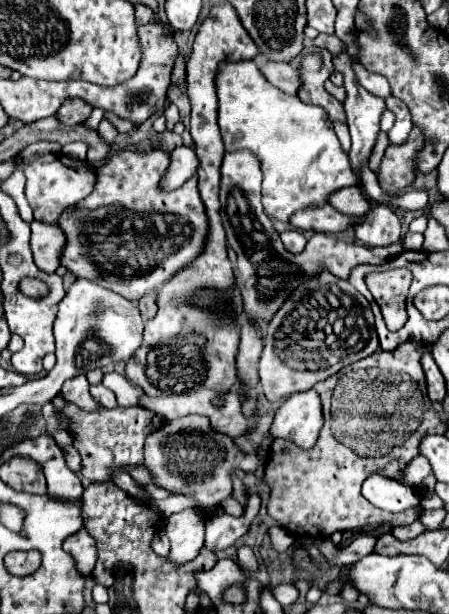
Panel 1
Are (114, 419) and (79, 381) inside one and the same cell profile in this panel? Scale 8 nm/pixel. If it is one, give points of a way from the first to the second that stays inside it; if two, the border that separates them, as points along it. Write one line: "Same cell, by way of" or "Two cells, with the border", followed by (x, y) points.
Two cells, with the border (65, 403), (69, 403), (69, 405), (76, 405), (77, 409), (83, 410), (85, 413), (96, 413), (101, 407), (103, 407)

